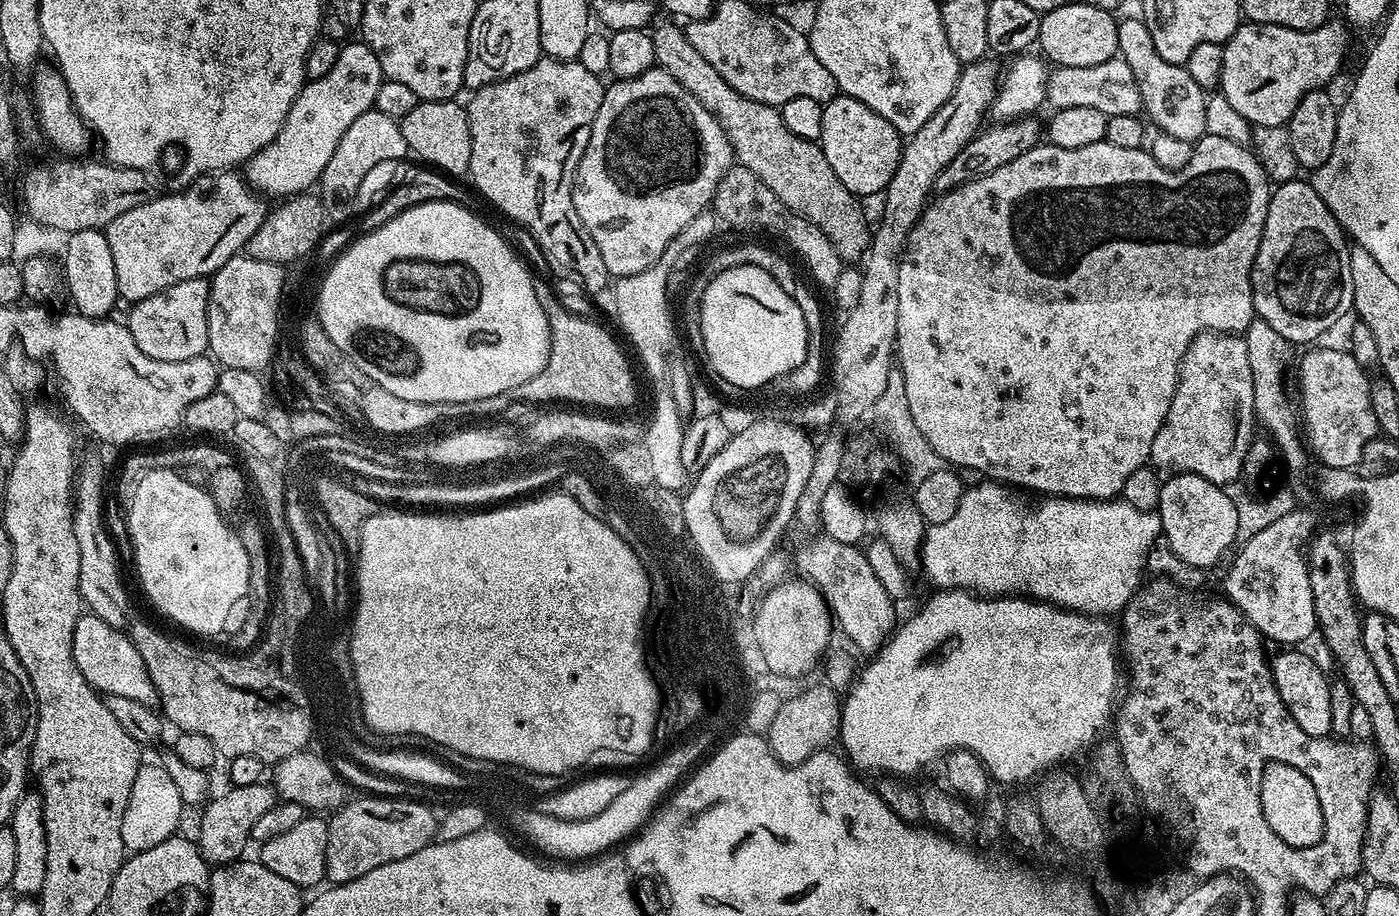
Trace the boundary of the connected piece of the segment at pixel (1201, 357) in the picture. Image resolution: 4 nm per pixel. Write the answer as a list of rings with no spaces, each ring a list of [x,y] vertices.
[[[1200,332],[1199,335],[1190,342],[1186,354],[1180,359],[1178,371],[1180,373],[1180,380],[1176,383],[1174,398],[1170,402],[1170,410],[1166,414],[1166,418],[1162,422],[1158,434],[1154,434],[1154,446],[1152,447],[1150,457],[1151,467],[1164,474],[1193,472],[1196,475],[1201,475],[1202,478],[1209,479],[1212,483],[1221,486],[1231,486],[1230,484],[1234,483],[1244,472],[1244,462],[1248,458],[1248,451],[1254,439],[1252,427],[1257,427],[1258,424],[1254,410],[1254,385],[1250,372],[1249,355],[1246,352],[1246,342],[1244,341],[1243,335],[1229,334],[1226,332]]]

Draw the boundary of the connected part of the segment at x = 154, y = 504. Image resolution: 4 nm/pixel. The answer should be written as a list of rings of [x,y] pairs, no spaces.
[[[155,468],[145,472],[131,489],[132,501],[126,505],[129,538],[134,549],[134,563],[140,568],[164,568],[164,584],[152,584],[148,592],[158,611],[180,612],[180,624],[200,636],[216,636],[228,623],[228,617],[243,601],[250,578],[250,562],[235,527],[227,524],[214,506],[212,495],[191,484],[187,475],[173,468]]]

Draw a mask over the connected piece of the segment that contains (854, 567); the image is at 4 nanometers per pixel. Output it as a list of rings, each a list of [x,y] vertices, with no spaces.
[[[825,536],[818,538],[811,546],[804,546],[797,552],[794,566],[820,589],[839,631],[841,628],[865,656],[875,655],[897,627],[895,601],[875,577],[867,553],[859,545],[834,542]]]

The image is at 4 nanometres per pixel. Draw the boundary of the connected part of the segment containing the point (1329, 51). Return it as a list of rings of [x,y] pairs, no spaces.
[[[1329,22],[1314,30],[1294,30],[1273,24],[1241,23],[1236,33],[1222,46],[1224,53],[1222,54],[1218,92],[1224,95],[1226,101],[1230,102],[1234,109],[1242,114],[1242,118],[1248,120],[1252,126],[1287,125],[1298,102],[1302,102],[1306,93],[1323,89],[1339,74],[1340,67],[1344,64],[1344,55],[1348,52],[1349,32],[1343,23],[1340,24]]]

